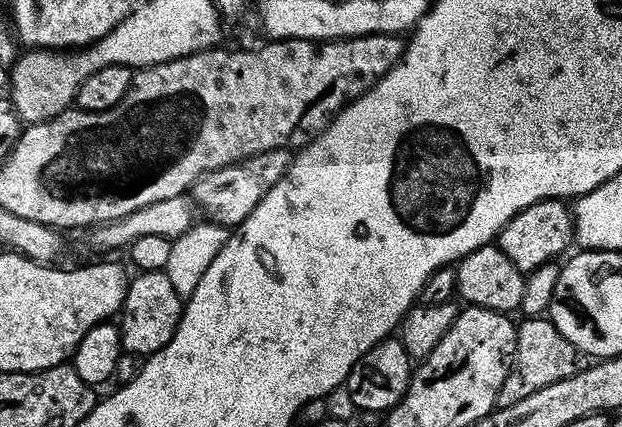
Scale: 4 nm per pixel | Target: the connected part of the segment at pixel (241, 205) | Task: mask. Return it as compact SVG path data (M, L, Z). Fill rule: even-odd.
M272 148L268 152L260 152L250 158L241 158L239 162L216 168L195 180L192 187L193 205L199 211L202 209L211 223L237 228L246 219L248 212L252 212L252 208L256 208L256 204L264 200L268 188L272 188L272 184L276 184L276 180L284 176L284 172L290 166L291 157L289 150Z

